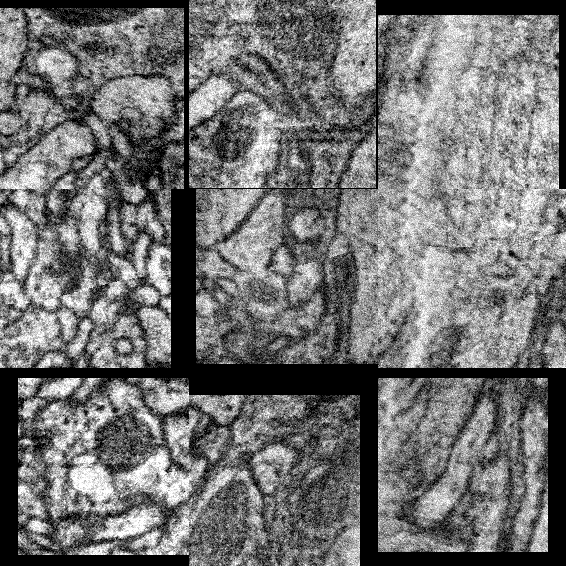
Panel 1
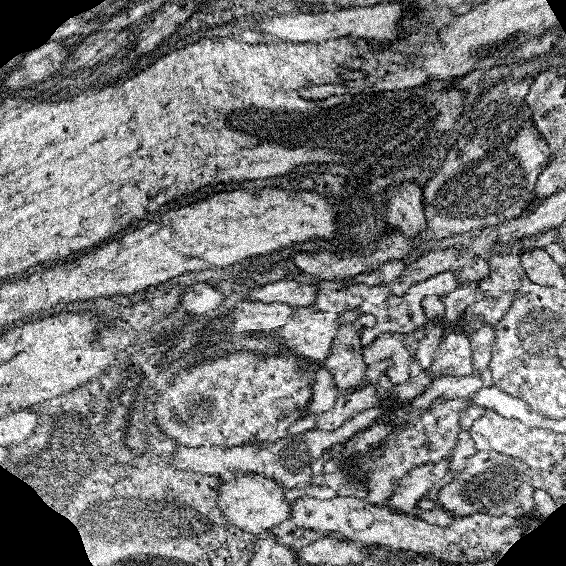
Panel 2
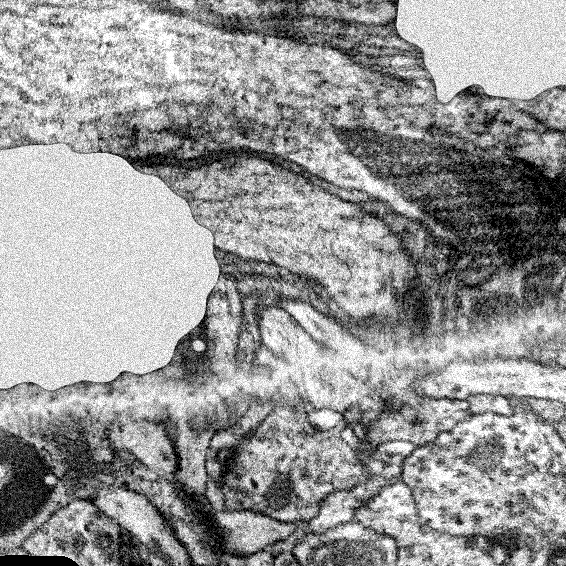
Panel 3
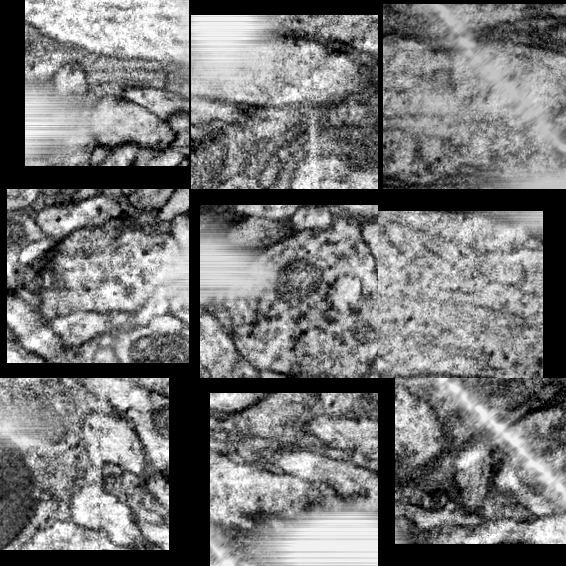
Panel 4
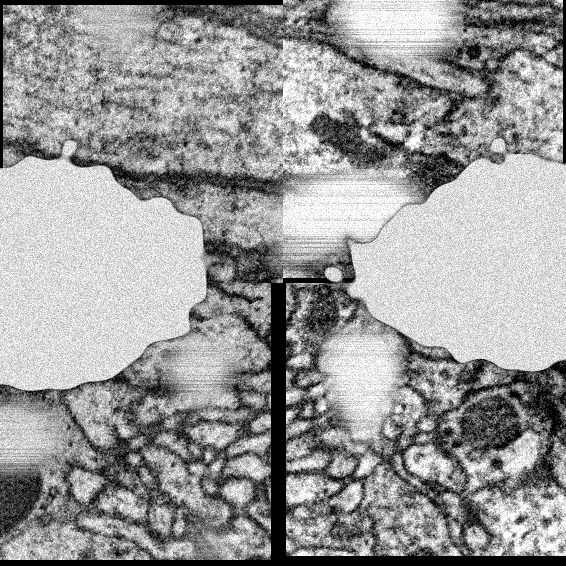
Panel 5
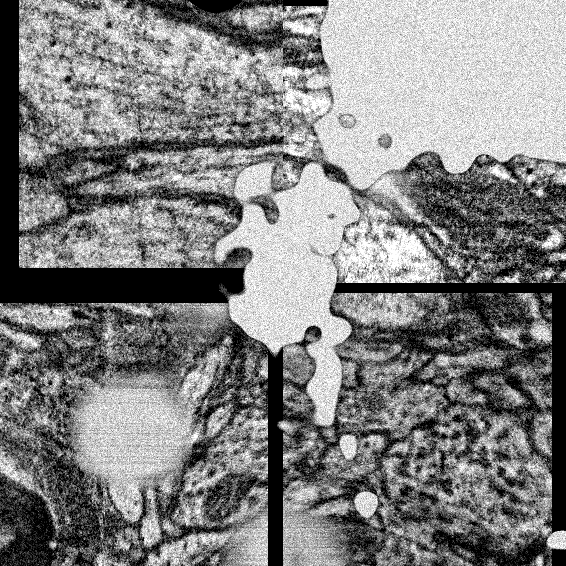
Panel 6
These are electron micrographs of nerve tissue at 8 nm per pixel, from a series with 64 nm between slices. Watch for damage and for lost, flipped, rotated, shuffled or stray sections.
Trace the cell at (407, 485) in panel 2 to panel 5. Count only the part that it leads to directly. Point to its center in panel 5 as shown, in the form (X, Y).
(307, 488)

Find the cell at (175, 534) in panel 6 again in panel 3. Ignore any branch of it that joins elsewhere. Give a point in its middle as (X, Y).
(213, 493)

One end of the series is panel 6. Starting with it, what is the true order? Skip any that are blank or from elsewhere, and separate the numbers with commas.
6, 3, 4, 2, 1, 5

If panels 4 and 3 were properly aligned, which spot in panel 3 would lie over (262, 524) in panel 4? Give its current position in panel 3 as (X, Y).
(425, 135)

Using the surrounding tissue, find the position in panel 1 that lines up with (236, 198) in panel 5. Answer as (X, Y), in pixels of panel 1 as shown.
(408, 261)

